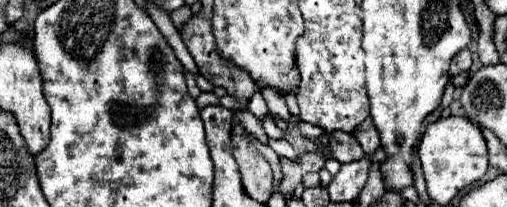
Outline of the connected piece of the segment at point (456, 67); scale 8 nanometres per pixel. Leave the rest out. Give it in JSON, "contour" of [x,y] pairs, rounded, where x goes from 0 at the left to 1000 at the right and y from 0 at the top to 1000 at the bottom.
{"contour":[[[925,237],[905,246],[905,256],[901,256],[901,285],[893,285],[890,333],[886,333],[890,372],[897,372],[897,362],[905,362],[905,353],[921,353],[925,333],[929,333],[929,256],[925,256]]]}

